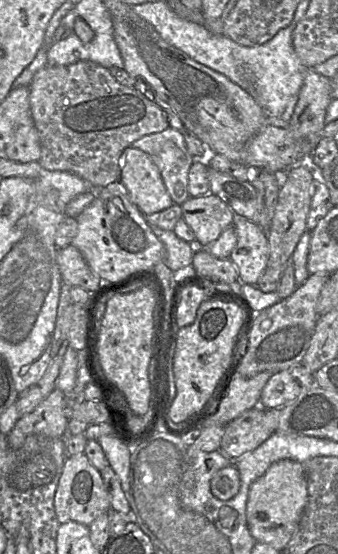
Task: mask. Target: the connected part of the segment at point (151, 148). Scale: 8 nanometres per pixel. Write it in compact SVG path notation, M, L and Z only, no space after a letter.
M171 127L146 135L131 147L147 153L157 166L168 194L176 205L182 205L190 196L188 173L195 159L187 150L183 134Z

